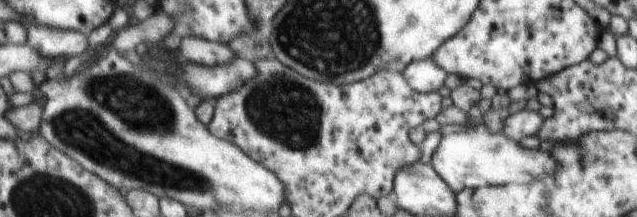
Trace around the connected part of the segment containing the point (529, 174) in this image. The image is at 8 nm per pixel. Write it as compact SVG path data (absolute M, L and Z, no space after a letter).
M485 127L462 129L440 136L436 149L431 154L432 169L446 182L456 195L463 189L485 190L501 185L530 185L536 179L544 179L548 169L552 169L552 153L536 147L526 149L518 142L508 139L503 133L491 134Z

